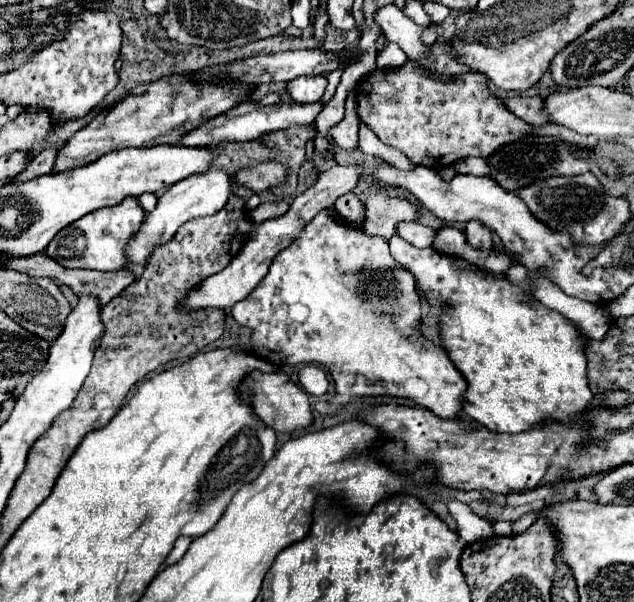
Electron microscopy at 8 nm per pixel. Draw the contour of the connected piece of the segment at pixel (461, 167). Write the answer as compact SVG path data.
M481 157L461 159L461 161L453 163L451 169L453 169L455 173L469 173L469 175L483 175L483 177L489 173L489 167L487 167L485 159L481 159Z

